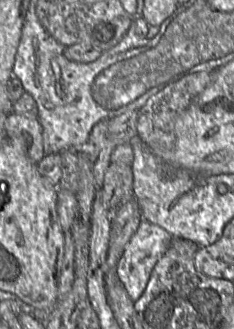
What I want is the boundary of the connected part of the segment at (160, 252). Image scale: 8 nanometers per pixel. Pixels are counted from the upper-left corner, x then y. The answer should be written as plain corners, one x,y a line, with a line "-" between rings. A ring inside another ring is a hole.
142,220
126,245
117,275
135,302
143,294
152,270
167,252
174,237
162,227

